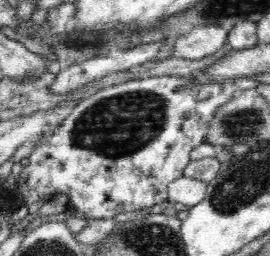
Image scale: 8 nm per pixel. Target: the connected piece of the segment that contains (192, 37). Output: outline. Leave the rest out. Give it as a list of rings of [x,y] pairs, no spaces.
[[[195,26],[186,35],[177,36],[174,58],[198,60],[224,49],[228,31],[221,26]]]

